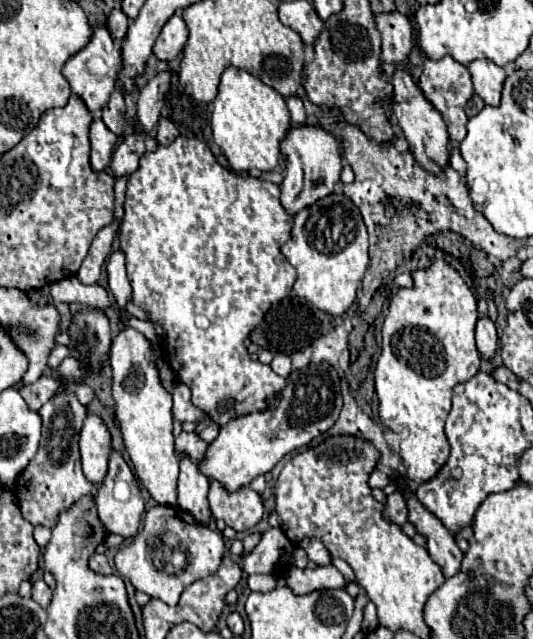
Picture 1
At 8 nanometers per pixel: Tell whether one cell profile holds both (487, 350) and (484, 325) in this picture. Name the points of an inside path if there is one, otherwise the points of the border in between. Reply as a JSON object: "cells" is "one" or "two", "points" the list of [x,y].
{"cells":"one","points":[[484,337]]}

